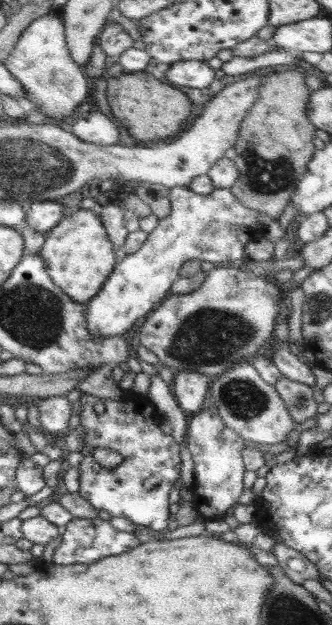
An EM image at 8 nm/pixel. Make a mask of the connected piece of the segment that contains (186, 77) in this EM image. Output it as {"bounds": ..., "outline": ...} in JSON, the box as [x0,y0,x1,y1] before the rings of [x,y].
{"bounds":[164,61,215,89],"outline":[[[177,61],[164,73],[172,85],[205,89],[215,79],[215,71],[206,61]]]}

